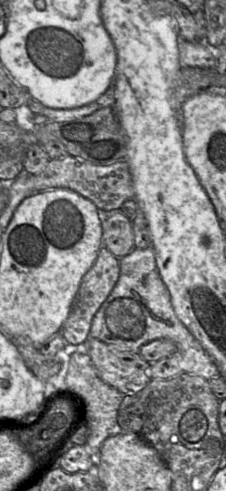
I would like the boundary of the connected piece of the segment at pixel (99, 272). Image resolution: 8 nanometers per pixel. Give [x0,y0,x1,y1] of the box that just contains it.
[61,245,119,345]

